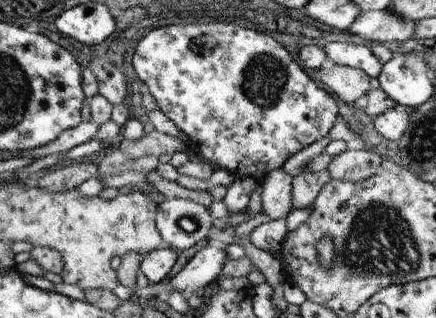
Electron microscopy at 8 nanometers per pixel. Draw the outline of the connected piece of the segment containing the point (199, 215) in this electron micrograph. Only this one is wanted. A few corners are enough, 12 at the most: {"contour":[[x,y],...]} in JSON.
{"contour":[[170,198],[155,220],[163,241],[181,252],[206,238],[206,206]]}

